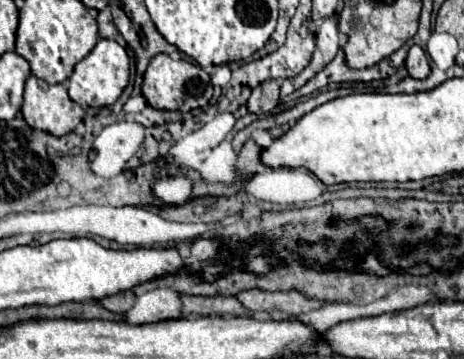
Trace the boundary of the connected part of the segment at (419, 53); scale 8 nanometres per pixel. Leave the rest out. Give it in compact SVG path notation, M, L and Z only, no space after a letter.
M418 45L410 47L408 57L406 57L406 69L408 69L410 77L414 77L414 79L426 79L428 77L430 63L428 63L428 57L426 57L422 47L418 47Z

